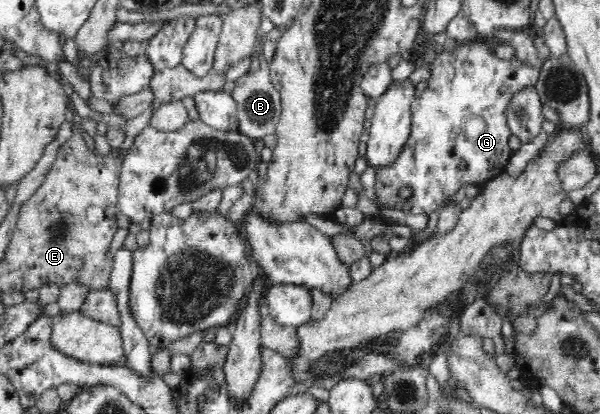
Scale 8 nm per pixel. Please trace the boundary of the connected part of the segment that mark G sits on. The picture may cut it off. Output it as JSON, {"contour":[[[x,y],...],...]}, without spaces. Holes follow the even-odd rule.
{"contour":[[[482,36],[465,40],[454,50],[439,50],[430,69],[428,91],[413,107],[410,143],[407,143],[397,165],[376,172],[375,189],[383,207],[413,215],[431,214],[445,199],[468,183],[484,185],[495,176],[502,175],[513,155],[509,149],[509,139],[514,135],[508,121],[509,107],[520,92],[534,88],[539,78],[534,69],[529,69],[529,64],[525,66],[525,62],[520,60],[497,56],[497,46]],[[405,185],[413,187],[413,197],[409,201],[402,201],[397,196],[398,189]]]}

